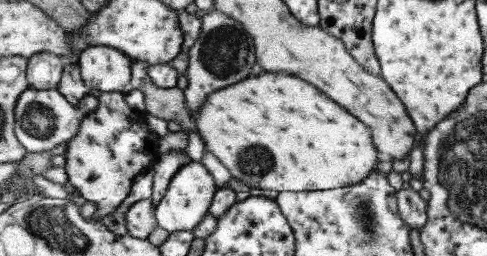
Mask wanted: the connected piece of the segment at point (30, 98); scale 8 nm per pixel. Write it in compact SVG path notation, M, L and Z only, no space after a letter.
M30 88L21 94L16 108L17 137L24 143L28 152L44 152L61 143L68 143L80 133L82 123L87 115L72 105L58 90L37 90Z

